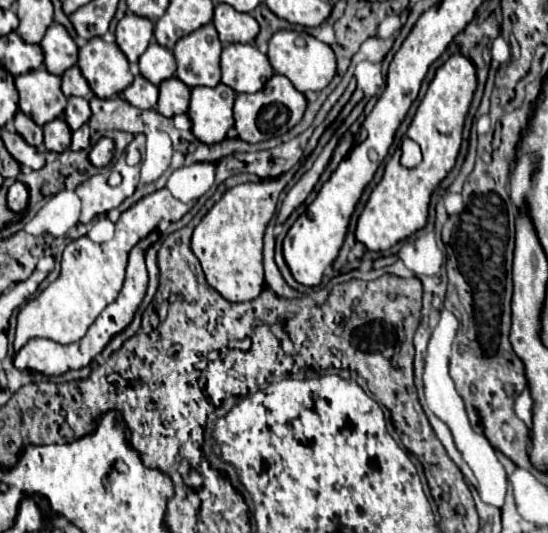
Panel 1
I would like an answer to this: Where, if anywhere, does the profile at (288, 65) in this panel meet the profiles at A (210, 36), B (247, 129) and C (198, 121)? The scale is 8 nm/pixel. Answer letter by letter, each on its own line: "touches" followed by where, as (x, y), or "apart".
A: apart
B: touches (290, 81)
C: apart

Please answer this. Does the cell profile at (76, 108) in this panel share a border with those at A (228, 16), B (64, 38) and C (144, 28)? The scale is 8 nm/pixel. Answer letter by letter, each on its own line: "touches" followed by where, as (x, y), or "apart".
A: apart
B: apart
C: apart

